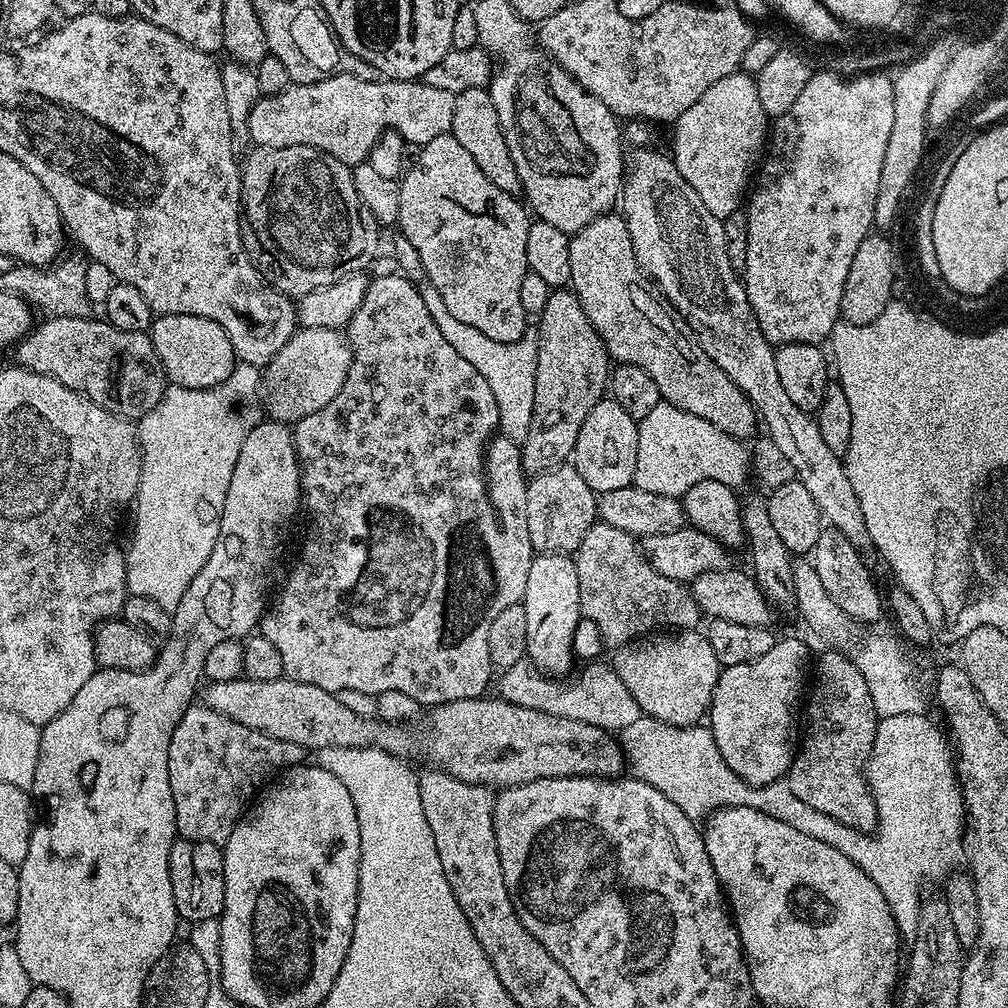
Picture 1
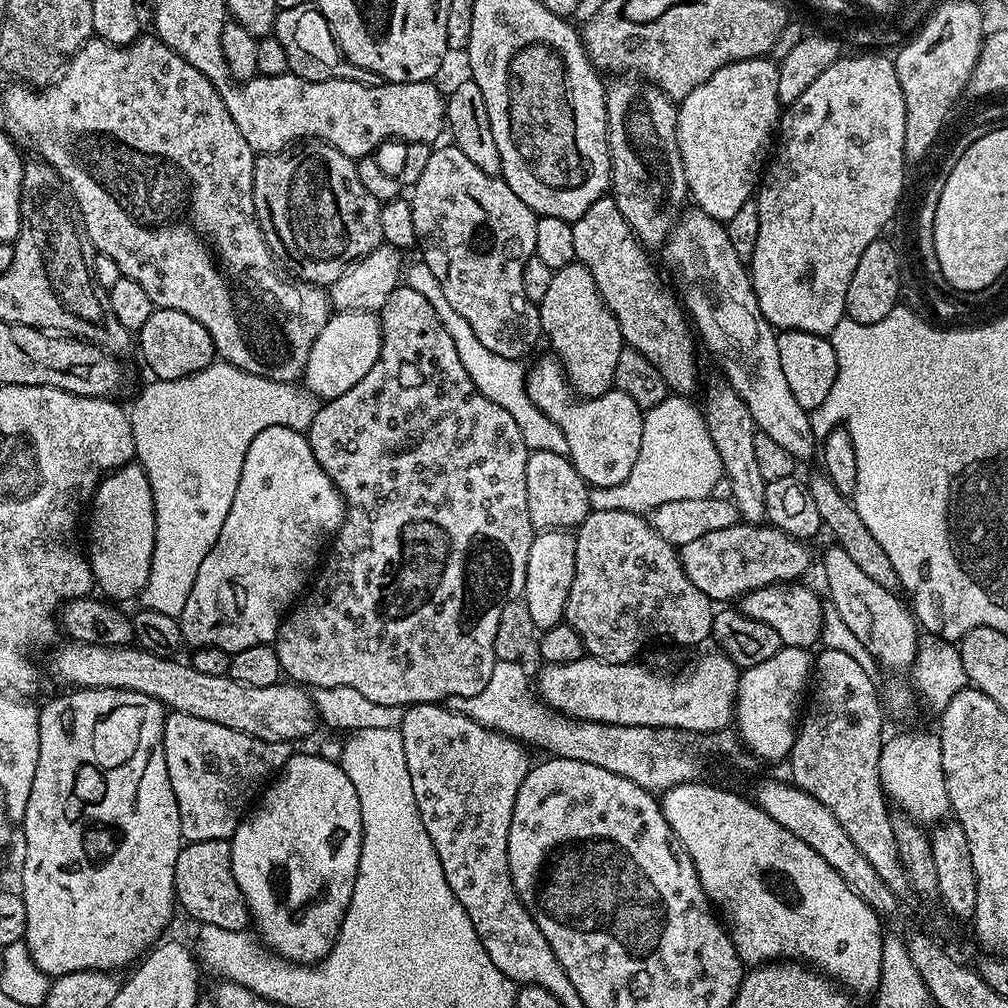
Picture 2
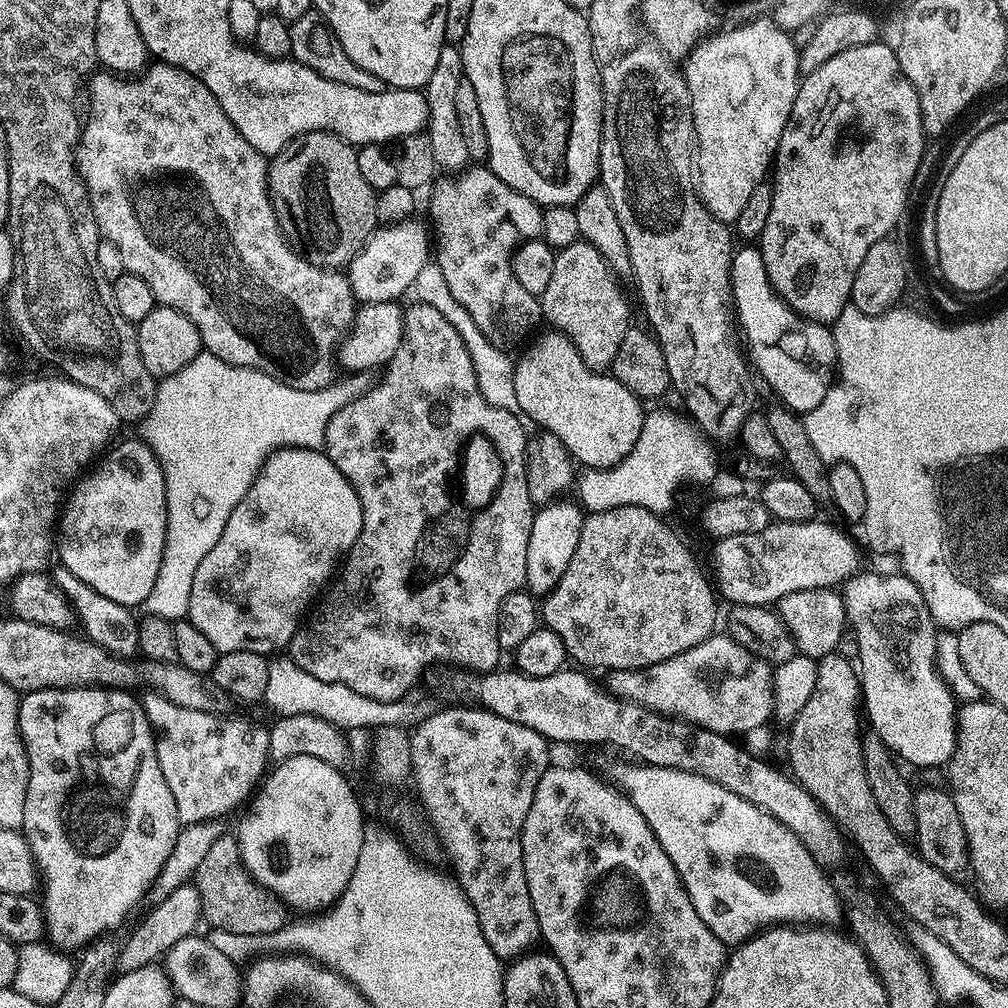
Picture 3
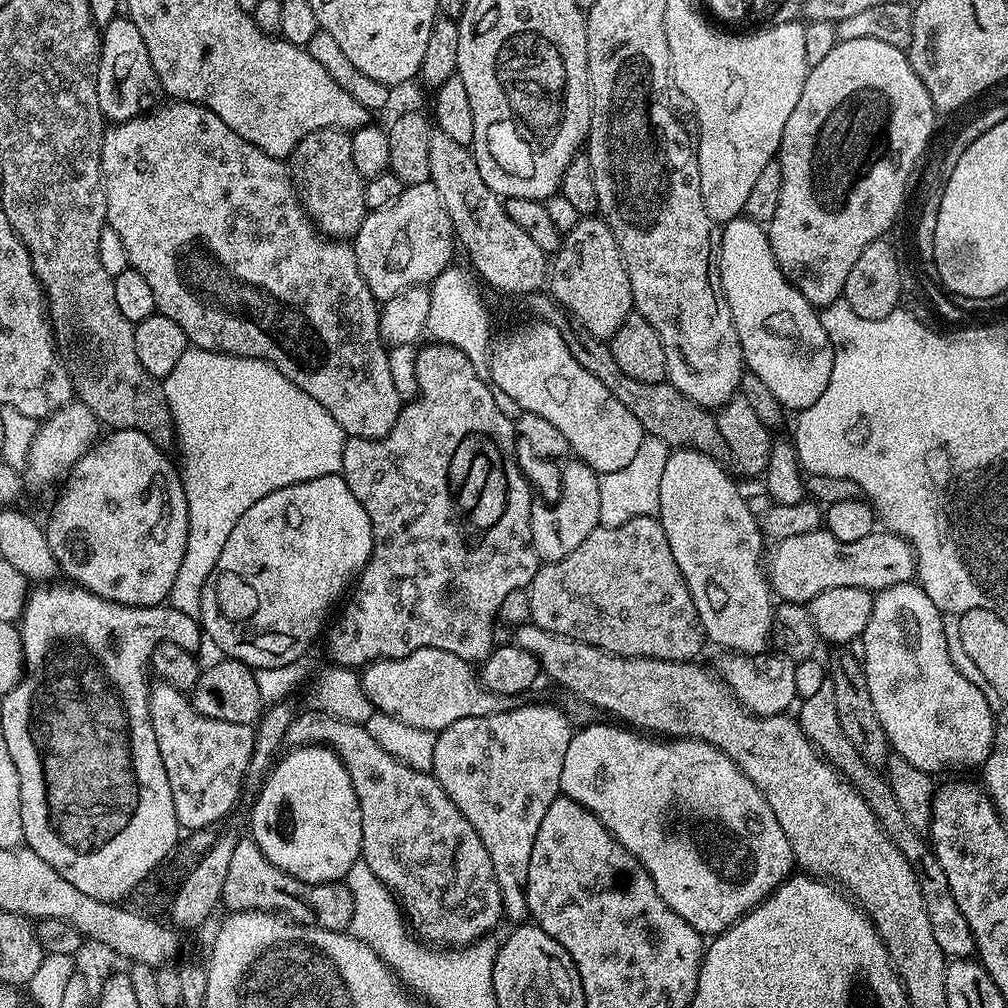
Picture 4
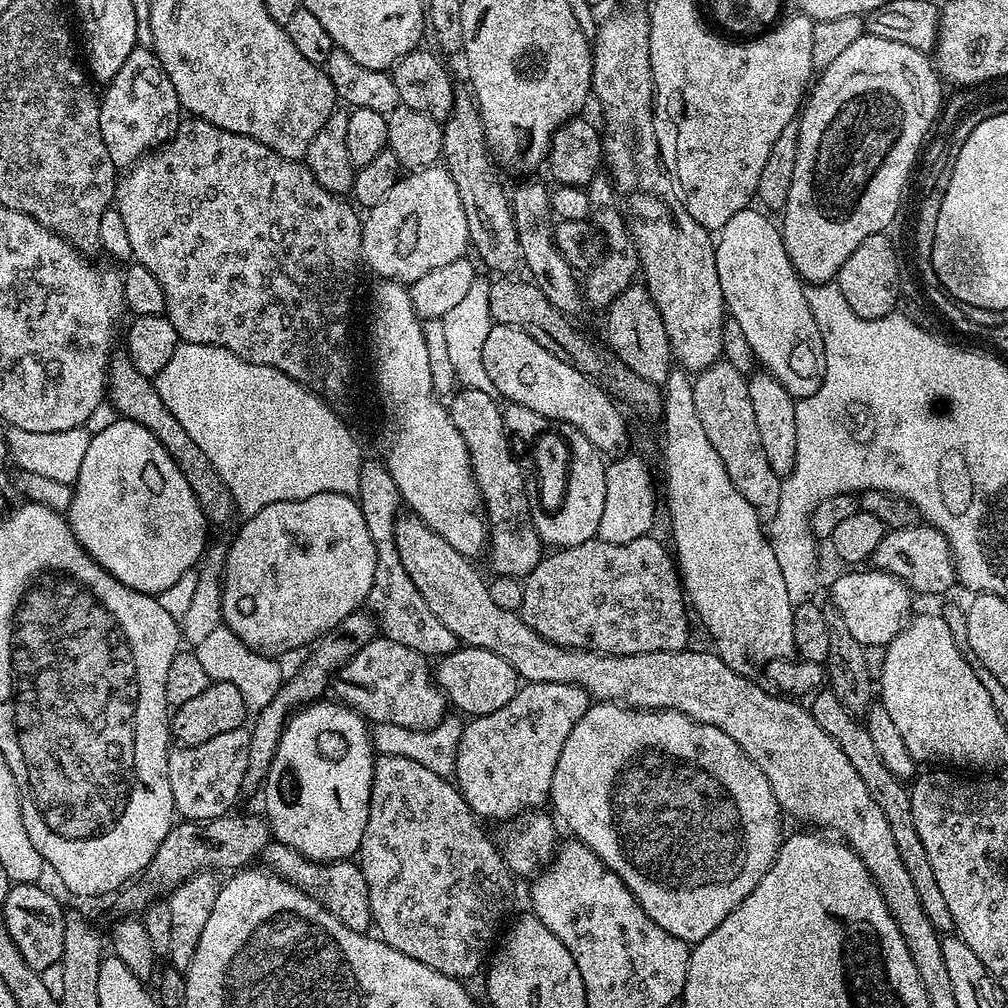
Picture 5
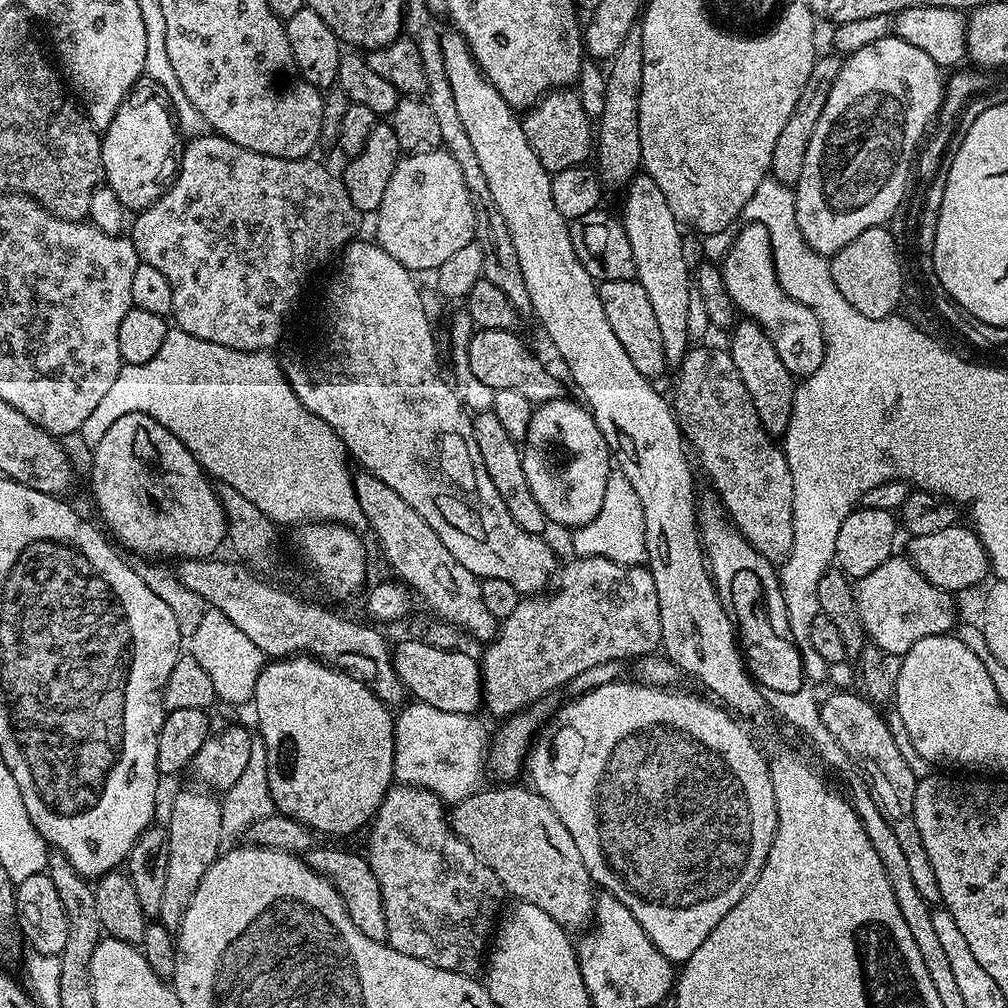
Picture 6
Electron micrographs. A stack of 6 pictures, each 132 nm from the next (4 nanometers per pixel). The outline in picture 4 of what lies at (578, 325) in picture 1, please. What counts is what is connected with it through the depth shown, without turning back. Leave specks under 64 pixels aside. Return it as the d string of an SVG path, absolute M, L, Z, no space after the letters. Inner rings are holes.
M581 215L578 226L574 226L574 230L563 233L560 250L555 253L550 264L550 288L551 284L550 295L555 302L571 313L577 325L584 327L600 340L611 341L618 326L622 326L622 322L626 322L626 318L633 315L630 274L626 270L620 247L610 226L599 215Z

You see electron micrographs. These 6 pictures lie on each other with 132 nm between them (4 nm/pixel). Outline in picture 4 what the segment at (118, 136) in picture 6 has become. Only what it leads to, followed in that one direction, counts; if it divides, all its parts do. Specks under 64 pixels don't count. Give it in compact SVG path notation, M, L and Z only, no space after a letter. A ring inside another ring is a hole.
M127 15L117 16L103 27L98 66L98 106L105 121L123 122L145 115L161 103L162 89L156 77L146 42L138 34L138 26ZM160 100L160 101L159 101Z

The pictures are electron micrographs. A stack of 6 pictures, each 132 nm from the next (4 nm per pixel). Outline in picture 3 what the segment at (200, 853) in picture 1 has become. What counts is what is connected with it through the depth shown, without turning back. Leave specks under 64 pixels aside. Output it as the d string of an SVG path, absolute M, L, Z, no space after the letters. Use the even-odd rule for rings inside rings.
M225 834L218 838L218 842L214 842L214 847L206 853L206 858L202 858L202 866L198 866L194 878L202 898L203 919L207 923L209 920L213 929L235 936L271 938L289 923L289 905L251 875L244 864L235 835Z

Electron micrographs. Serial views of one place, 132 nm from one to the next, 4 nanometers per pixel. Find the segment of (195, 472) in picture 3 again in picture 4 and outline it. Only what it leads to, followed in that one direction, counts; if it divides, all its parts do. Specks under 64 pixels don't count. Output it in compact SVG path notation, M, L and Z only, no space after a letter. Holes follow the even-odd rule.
M190 346L182 358L178 358L178 366L163 377L162 387L172 411L172 423L176 425L175 443L178 448L180 444L179 463L188 503L186 554L182 566L178 566L178 578L174 578L168 600L174 610L199 617L206 578L210 578L218 554L222 554L222 546L226 546L226 538L230 538L230 530L238 526L238 518L242 518L258 498L266 498L266 494L274 494L274 490L282 490L282 486L337 475L346 437L326 409L265 360L227 356Z

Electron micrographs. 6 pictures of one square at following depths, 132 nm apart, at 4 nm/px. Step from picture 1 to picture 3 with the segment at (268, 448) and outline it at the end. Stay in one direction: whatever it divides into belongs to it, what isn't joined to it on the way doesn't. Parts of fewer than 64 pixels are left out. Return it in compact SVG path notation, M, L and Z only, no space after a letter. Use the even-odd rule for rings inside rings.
M315 448L277 449L264 461L255 482L250 486L250 490L230 514L230 518L226 522L226 530L222 530L222 538L218 538L218 542L214 542L214 550L210 550L210 554L206 554L206 558L202 558L198 570L194 570L194 586L190 590L190 606L188 607L187 618L177 620L174 624L183 667L189 668L191 672L208 674L211 673L222 652L250 650L266 657L283 653L280 651L283 648L285 651L291 645L292 639L297 632L301 631L302 621L305 619L304 611L311 606L312 599L316 595L319 597L325 591L326 585L337 575L338 565L355 549L363 525L364 515L362 514L362 506L360 505L358 494L352 489L350 482L345 476L340 473L338 466L334 466L334 462L330 462L328 455Z

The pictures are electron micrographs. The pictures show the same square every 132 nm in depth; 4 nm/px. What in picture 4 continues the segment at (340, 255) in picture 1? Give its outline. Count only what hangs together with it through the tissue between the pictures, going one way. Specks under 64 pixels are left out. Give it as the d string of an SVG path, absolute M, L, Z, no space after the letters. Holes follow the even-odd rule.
M323 128L314 130L298 142L298 146L290 157L290 171L292 183L296 185L296 194L300 198L300 203L304 206L304 211L312 219L313 224L323 235L329 238L352 238L356 231L362 226L366 215L364 207L364 185L365 181L354 170L354 158L350 158L351 135L347 131L339 128Z

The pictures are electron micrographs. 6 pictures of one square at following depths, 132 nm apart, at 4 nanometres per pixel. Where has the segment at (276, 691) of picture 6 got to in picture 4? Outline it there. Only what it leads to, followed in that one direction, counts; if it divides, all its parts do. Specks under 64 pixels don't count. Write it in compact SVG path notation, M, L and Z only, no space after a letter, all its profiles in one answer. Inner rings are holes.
M323 746L294 748L287 754L281 755L275 761L274 767L264 777L263 784L260 785L255 793L255 796L257 796L256 801L252 804L252 832L250 832L250 839L256 843L258 850L262 850L262 854L266 854L266 858L270 858L270 862L274 862L274 866L286 870L286 874L290 874L302 882L307 884L334 884L343 881L347 877L348 871L361 859L360 847L362 846L362 810L358 810L358 794L354 794L354 786L350 782L350 774L346 774L346 766L342 766L342 762L332 753L331 748Z

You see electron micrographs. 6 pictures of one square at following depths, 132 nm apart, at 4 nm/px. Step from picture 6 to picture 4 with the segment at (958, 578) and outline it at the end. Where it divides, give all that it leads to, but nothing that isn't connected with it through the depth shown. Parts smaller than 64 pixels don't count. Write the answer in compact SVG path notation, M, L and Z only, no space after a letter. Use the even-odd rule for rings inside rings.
M817 530L775 541L766 556L766 571L772 591L781 601L807 605L808 601L822 594L822 590L838 590L838 586L854 586L875 594L890 586L909 583L916 574L916 556L907 540L887 530L866 534L866 538L858 542L838 542L834 534L826 530Z

